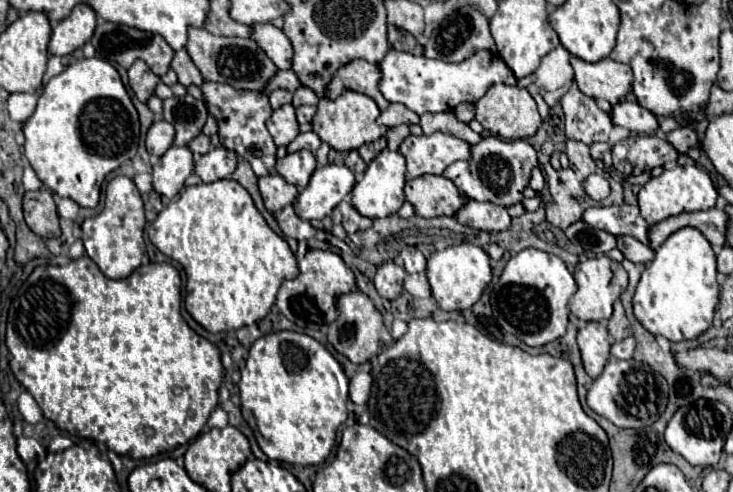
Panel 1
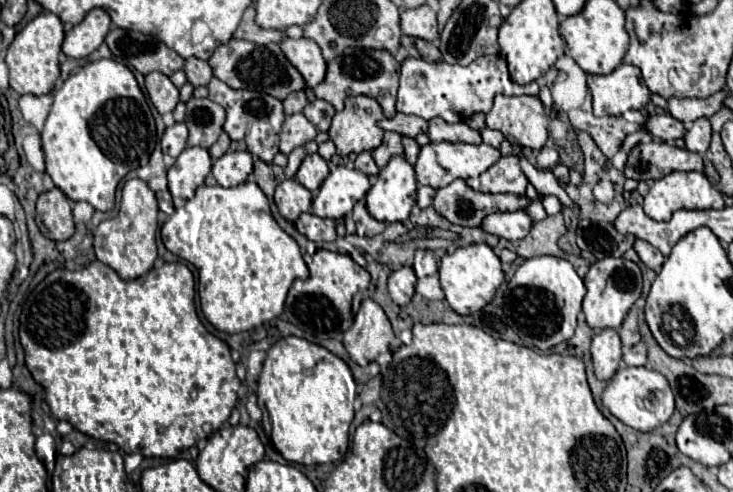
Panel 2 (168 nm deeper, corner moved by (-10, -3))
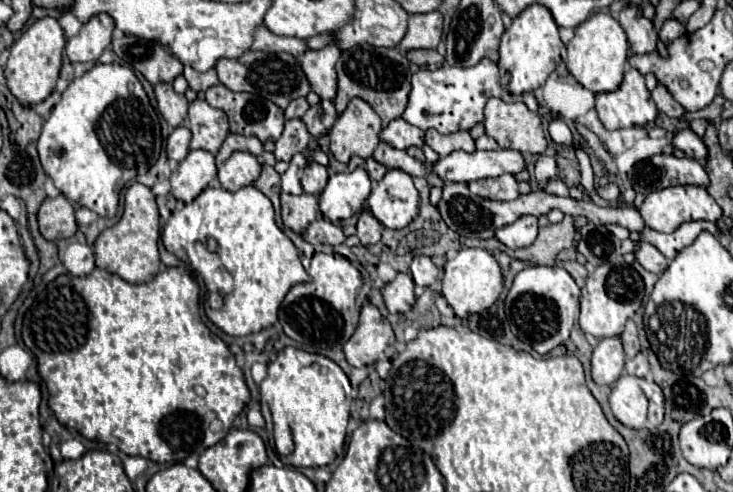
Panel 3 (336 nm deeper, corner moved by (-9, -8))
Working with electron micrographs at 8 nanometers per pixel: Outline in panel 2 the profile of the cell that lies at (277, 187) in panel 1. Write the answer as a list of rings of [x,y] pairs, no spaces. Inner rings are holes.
[[[285,179],[277,185],[275,205],[283,219],[293,223],[301,213],[311,209],[311,197],[311,191],[307,191],[301,183],[297,183],[295,179]]]

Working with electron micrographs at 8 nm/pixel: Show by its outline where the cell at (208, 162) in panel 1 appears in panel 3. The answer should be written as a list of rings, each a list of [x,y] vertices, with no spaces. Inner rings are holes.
[[[234,152],[220,168],[218,178],[220,184],[228,192],[236,192],[248,184],[252,184],[260,176],[260,164],[250,152]]]

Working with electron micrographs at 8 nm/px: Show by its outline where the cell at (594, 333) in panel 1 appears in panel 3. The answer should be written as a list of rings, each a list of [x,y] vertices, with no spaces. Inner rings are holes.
[[[602,338],[592,354],[592,380],[614,384],[624,372],[624,350],[620,338]]]

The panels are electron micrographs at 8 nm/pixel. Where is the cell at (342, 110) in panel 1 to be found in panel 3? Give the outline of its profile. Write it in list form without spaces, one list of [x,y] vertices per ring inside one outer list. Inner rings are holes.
[[[352,98],[330,130],[330,152],[342,164],[352,156],[370,158],[380,142],[380,118],[362,98]]]

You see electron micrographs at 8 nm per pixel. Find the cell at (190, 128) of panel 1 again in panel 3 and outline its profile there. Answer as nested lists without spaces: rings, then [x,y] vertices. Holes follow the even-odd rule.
[[[194,100],[188,108],[188,120],[192,132],[190,148],[202,148],[216,154],[228,134],[226,114],[222,110],[210,108],[206,100]]]

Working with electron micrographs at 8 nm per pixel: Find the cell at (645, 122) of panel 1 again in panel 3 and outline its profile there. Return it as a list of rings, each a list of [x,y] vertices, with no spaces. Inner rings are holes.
[[[690,128],[676,130],[672,144],[674,144],[674,148],[680,148],[682,152],[686,152],[686,156],[706,160],[706,146],[702,144],[702,140]]]

